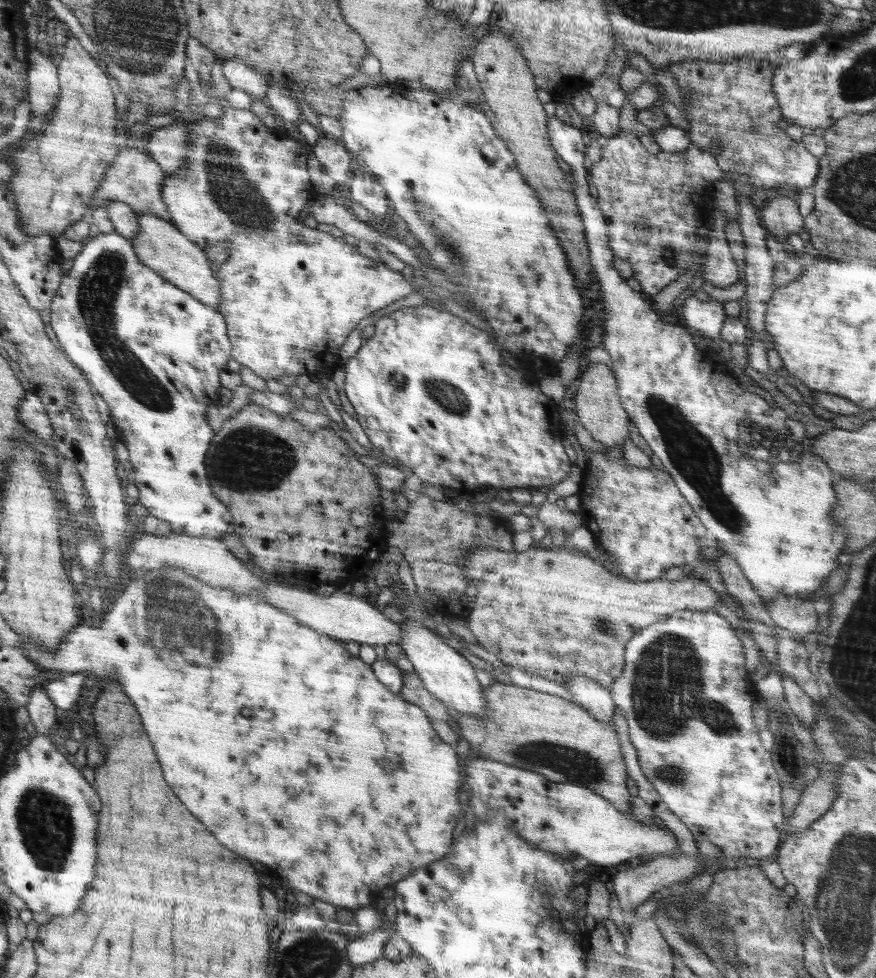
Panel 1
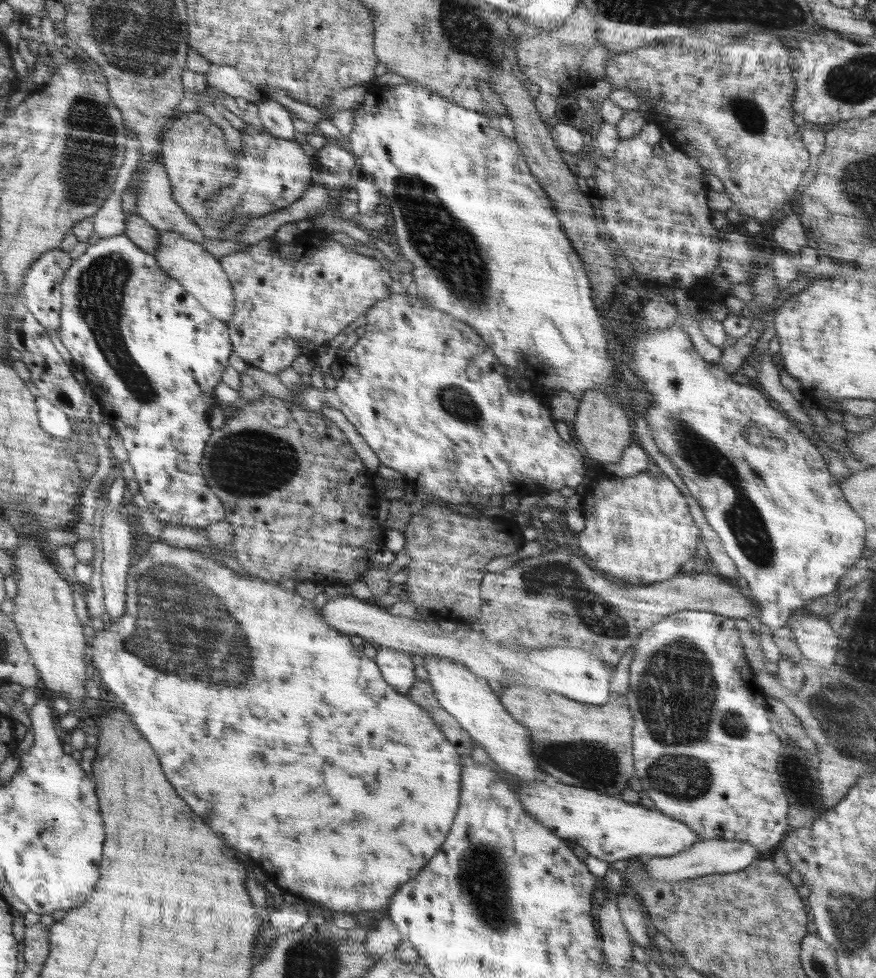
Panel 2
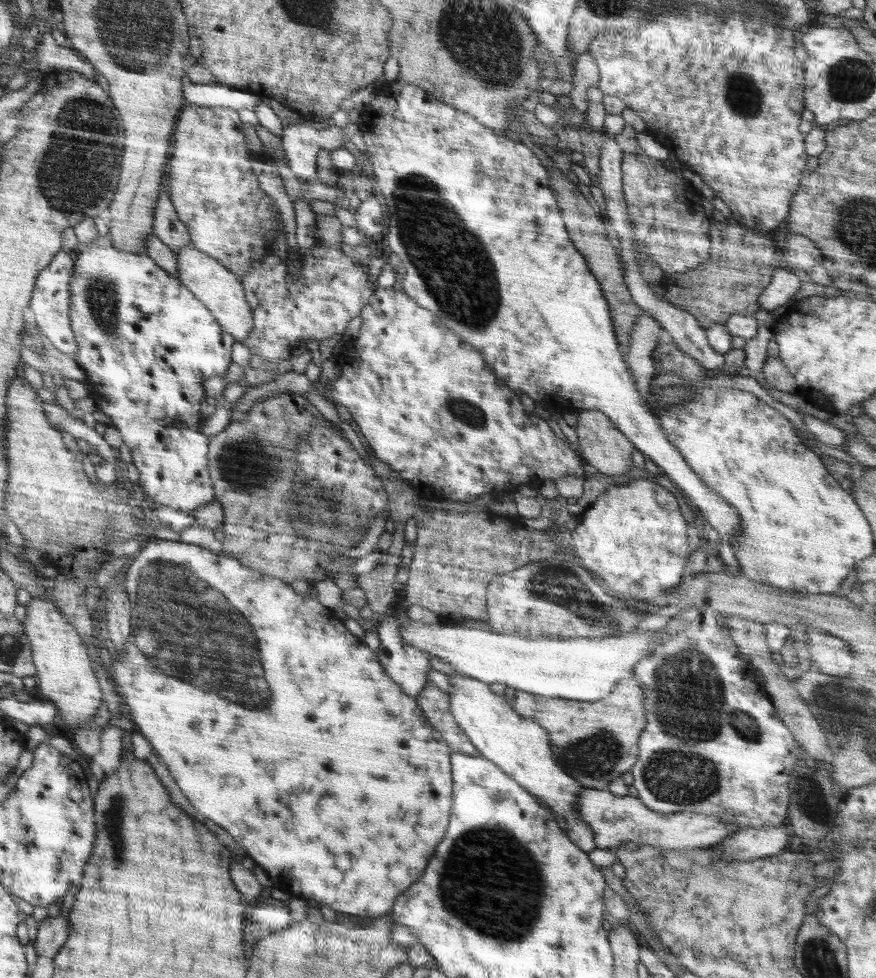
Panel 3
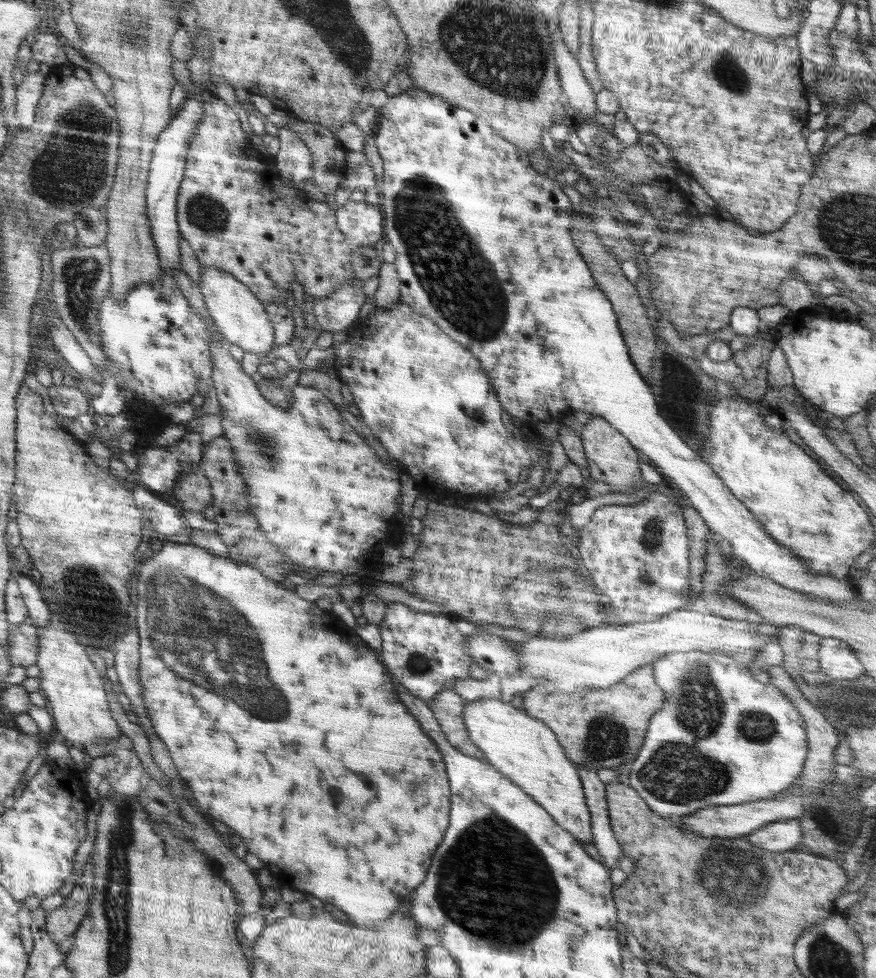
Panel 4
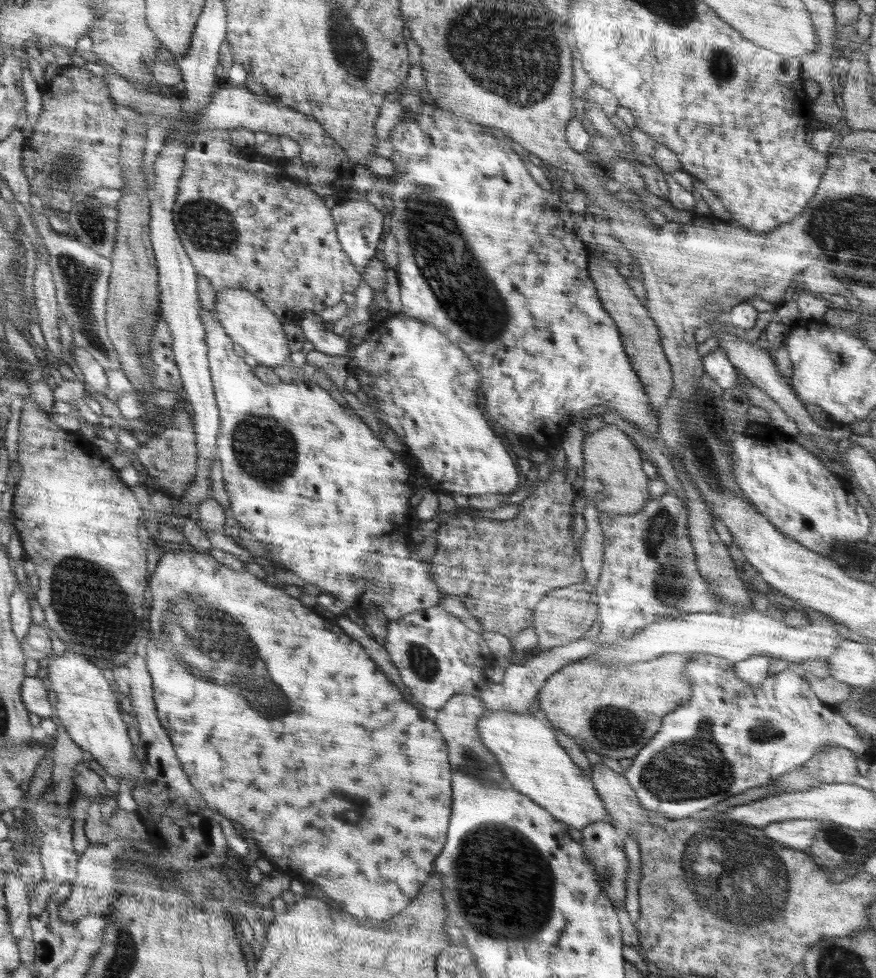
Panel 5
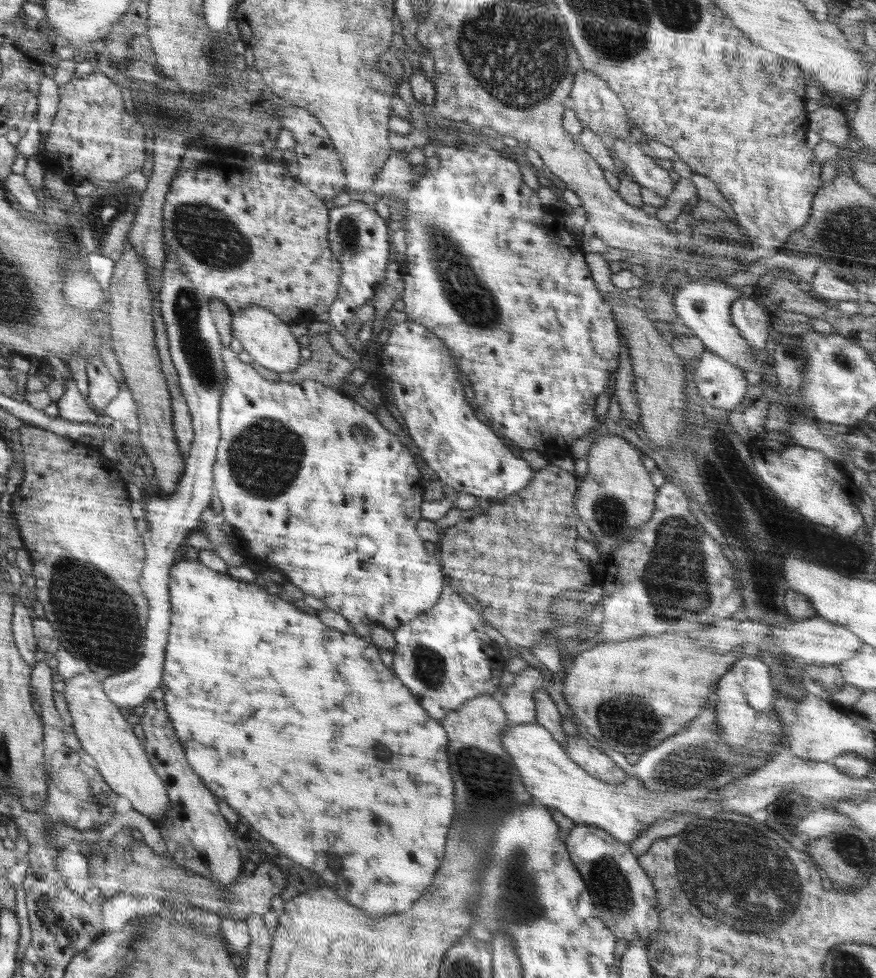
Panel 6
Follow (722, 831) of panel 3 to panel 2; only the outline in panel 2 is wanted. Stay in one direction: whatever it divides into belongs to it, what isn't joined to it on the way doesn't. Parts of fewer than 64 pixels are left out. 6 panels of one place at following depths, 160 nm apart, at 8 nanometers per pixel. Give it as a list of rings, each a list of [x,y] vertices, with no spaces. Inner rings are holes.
[[[500,767],[494,768],[500,780],[507,782],[521,802],[526,814],[539,820],[546,828],[571,845],[581,846],[589,856],[606,862],[627,860],[631,856],[667,857],[678,854],[701,840],[687,824],[657,809],[623,801],[620,796],[600,794],[558,782],[525,781]]]

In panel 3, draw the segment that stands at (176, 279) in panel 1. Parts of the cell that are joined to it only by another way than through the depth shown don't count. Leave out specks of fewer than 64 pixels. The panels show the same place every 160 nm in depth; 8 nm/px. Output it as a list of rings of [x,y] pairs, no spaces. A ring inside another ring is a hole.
[[[192,245],[183,246],[177,254],[178,280],[193,296],[201,300],[213,316],[222,324],[236,340],[242,342],[253,330],[253,311],[246,300],[245,288],[238,282],[236,273],[222,266],[221,261],[208,256],[205,252]]]

